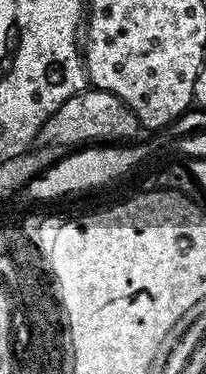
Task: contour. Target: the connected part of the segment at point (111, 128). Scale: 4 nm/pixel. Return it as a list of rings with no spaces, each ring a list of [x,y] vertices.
[[[87,87],[82,90],[82,92],[76,94],[74,97],[69,97],[62,106],[60,106],[56,112],[51,113],[50,117],[47,121],[42,124],[42,132],[40,134],[41,140],[46,140],[50,145],[74,145],[70,147],[82,147],[87,143],[130,143],[134,136],[140,132],[140,126],[138,124],[138,120],[136,119],[136,115],[132,112],[132,110],[125,105],[124,102],[121,101],[116,95],[112,95],[108,91],[104,91],[103,89],[96,89],[93,87]]]

